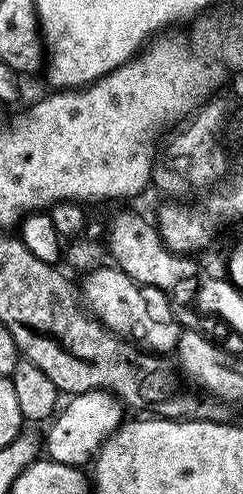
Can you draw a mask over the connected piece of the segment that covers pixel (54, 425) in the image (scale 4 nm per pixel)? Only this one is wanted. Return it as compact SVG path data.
M78 392L70 400L73 401L66 408L64 405L48 425L50 428L47 456L60 464L81 468L96 457L102 444L121 427L123 405L111 392Z

